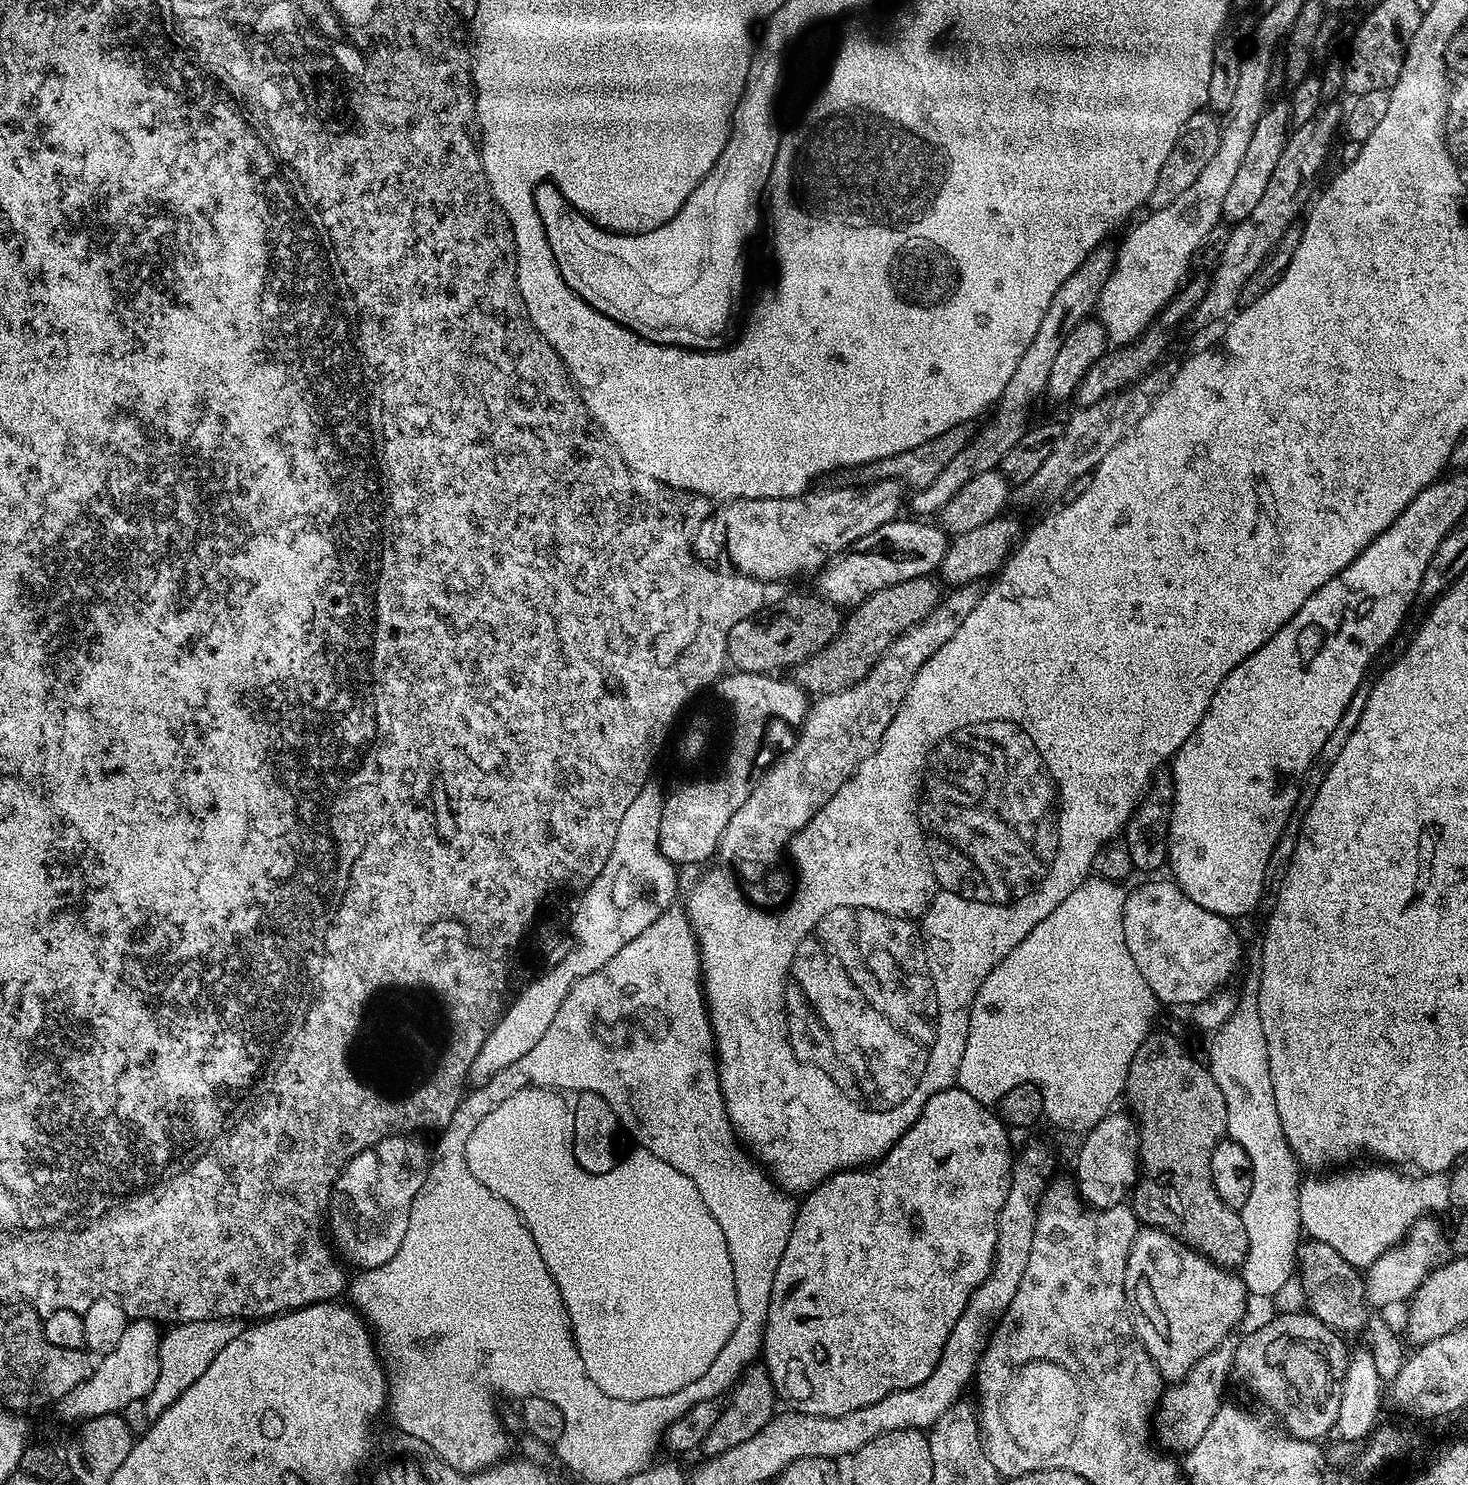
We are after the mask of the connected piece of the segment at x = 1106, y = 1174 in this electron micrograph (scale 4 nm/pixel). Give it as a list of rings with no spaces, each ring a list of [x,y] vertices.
[[[1111,1112],[1099,1120],[1098,1125],[1085,1133],[1076,1158],[1076,1176],[1087,1189],[1099,1190],[1115,1205],[1118,1194],[1128,1191],[1137,1183],[1139,1175],[1139,1131],[1135,1121],[1127,1114]]]

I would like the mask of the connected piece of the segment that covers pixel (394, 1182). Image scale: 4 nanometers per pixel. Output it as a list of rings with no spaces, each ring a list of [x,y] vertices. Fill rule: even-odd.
[[[412,1134],[387,1136],[375,1145],[374,1151],[380,1159],[380,1164],[384,1164],[384,1192],[388,1192],[388,1200],[392,1200],[392,1204],[396,1204],[396,1212],[392,1212],[392,1228],[388,1228],[388,1232],[384,1232],[384,1236],[380,1236],[380,1240],[368,1240],[368,1244],[352,1244],[352,1248],[342,1250],[346,1260],[349,1260],[347,1263],[349,1265],[351,1265],[350,1263],[357,1264],[357,1269],[377,1268],[390,1262],[390,1258],[394,1258],[394,1254],[398,1254],[396,1240],[402,1240],[406,1234],[408,1211],[418,1190],[422,1190],[422,1182],[426,1178],[430,1163],[430,1148],[416,1139],[420,1138]]]

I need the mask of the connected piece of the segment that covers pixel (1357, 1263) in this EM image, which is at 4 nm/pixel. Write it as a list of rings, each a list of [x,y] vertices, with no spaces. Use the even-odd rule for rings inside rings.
[[[1376,1166],[1380,1168],[1360,1168],[1357,1172],[1344,1172],[1348,1170],[1340,1170],[1337,1176],[1324,1176],[1328,1174],[1320,1174],[1317,1180],[1308,1180],[1306,1179],[1299,1185],[1299,1194],[1298,1194],[1298,1214],[1300,1215],[1300,1226],[1301,1229],[1311,1239],[1317,1240],[1318,1242],[1326,1243],[1331,1249],[1336,1250],[1338,1254],[1345,1260],[1346,1263],[1351,1264],[1353,1268],[1357,1270],[1367,1270],[1371,1268],[1374,1261],[1377,1260],[1382,1254],[1386,1254],[1386,1250],[1390,1250],[1393,1248],[1395,1244],[1399,1244],[1401,1240],[1404,1239],[1404,1235],[1407,1234],[1408,1231],[1412,1228],[1412,1225],[1416,1223],[1417,1220],[1421,1219],[1425,1214],[1431,1213],[1428,1212],[1432,1208],[1432,1192],[1428,1188],[1424,1188],[1428,1184],[1429,1177],[1424,1174],[1408,1174],[1412,1176],[1403,1176],[1403,1171],[1397,1170],[1392,1166]],[[1360,1192],[1364,1194],[1364,1192],[1376,1192],[1376,1224],[1374,1224],[1374,1228],[1372,1228],[1372,1256],[1368,1256],[1368,1248],[1366,1246],[1362,1246],[1362,1250],[1360,1250]]]

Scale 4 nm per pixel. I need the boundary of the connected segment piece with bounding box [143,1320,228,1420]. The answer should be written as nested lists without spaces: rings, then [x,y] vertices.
[[[195,1320],[169,1327],[161,1337],[159,1348],[159,1376],[151,1394],[145,1397],[144,1412],[153,1420],[162,1415],[180,1396],[206,1372],[210,1362],[221,1349],[221,1340],[227,1337],[225,1320]]]

